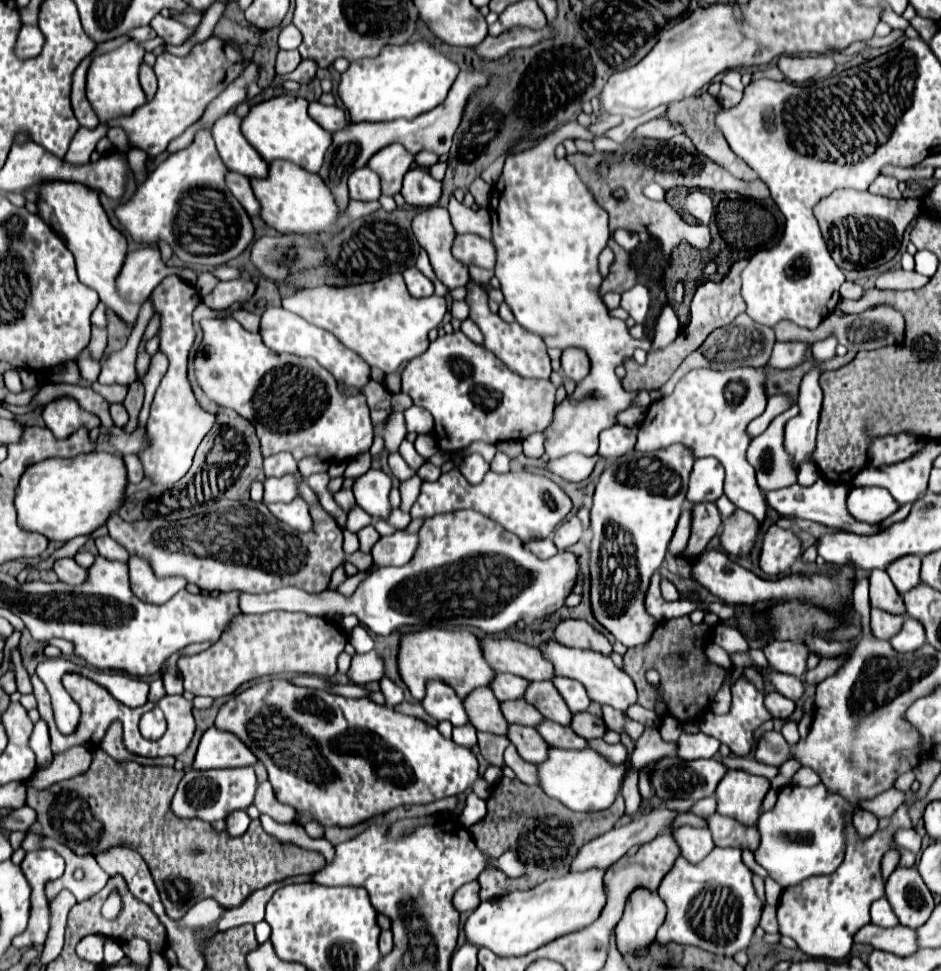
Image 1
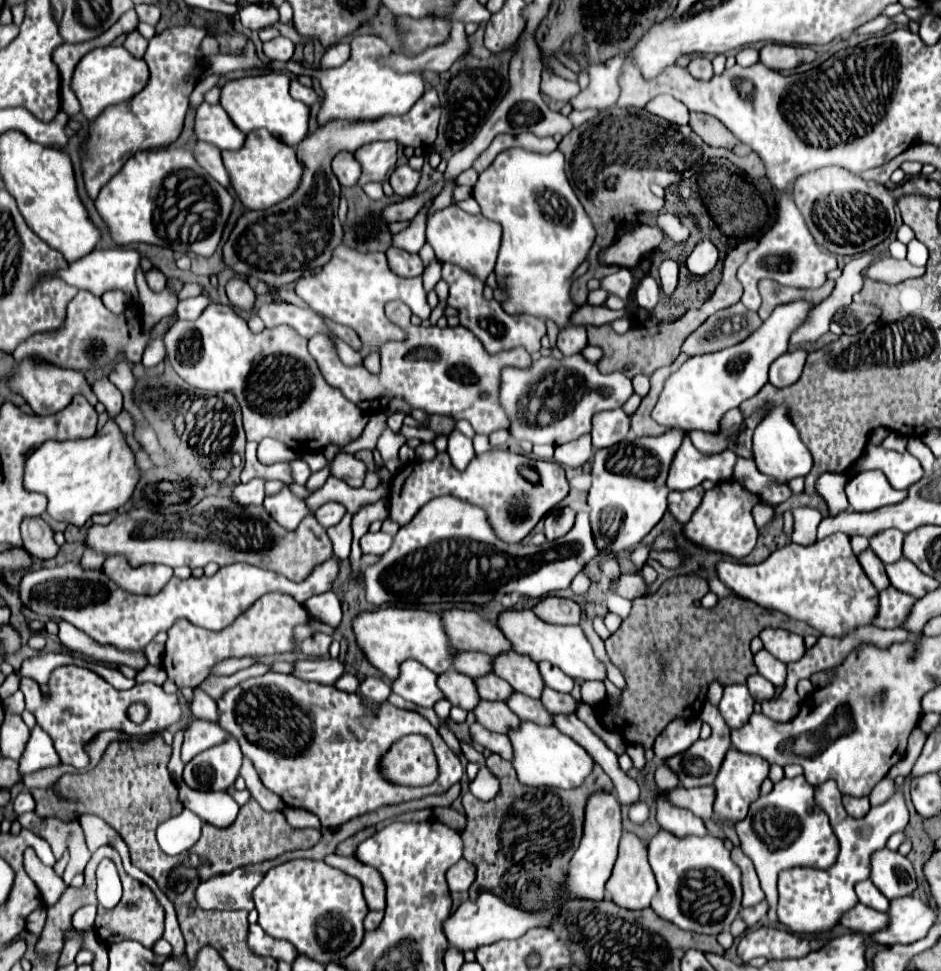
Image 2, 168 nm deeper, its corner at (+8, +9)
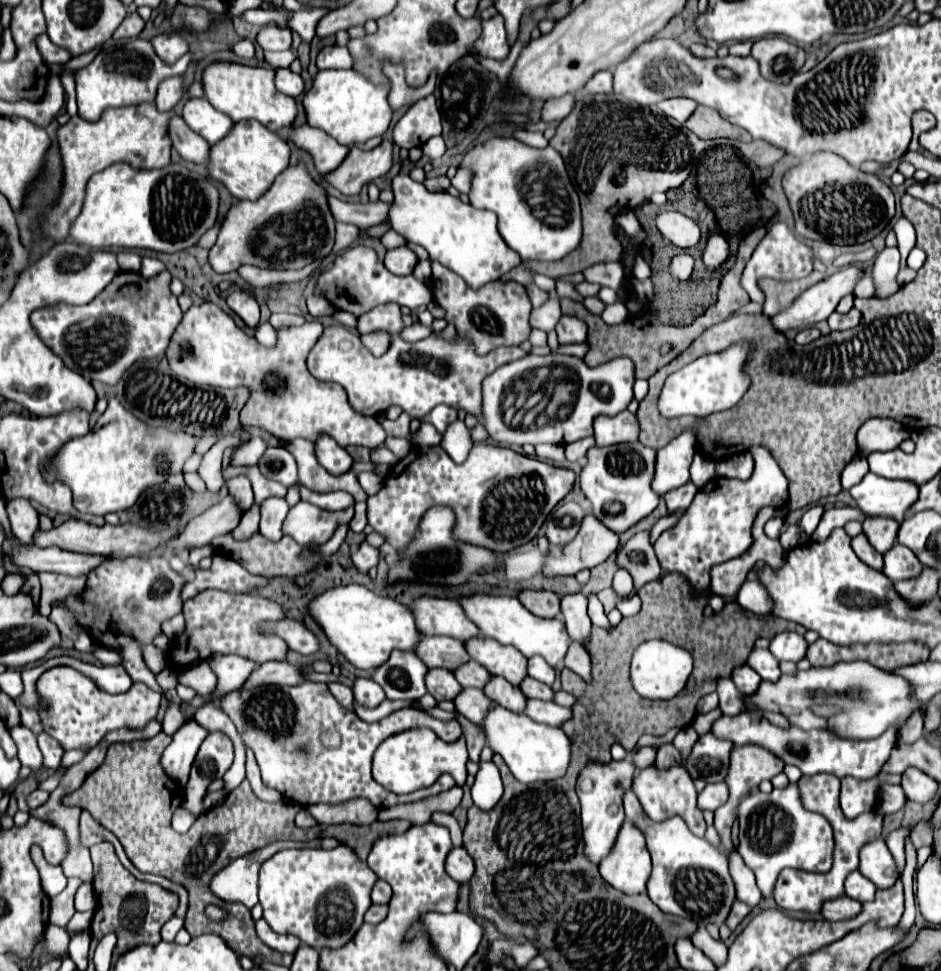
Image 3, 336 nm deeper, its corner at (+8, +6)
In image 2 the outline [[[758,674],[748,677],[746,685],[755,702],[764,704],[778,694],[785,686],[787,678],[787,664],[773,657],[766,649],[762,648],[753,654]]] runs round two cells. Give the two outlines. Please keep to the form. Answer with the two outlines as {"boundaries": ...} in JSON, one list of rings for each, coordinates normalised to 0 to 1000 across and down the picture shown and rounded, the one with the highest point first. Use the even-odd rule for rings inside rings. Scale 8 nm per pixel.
{"boundaries":[[[[810,667],[806,673],[800,674],[800,681],[803,684],[806,694],[813,697],[827,711],[834,706],[836,698],[836,684],[829,679],[821,677],[814,668]]],[[[808,694],[795,697],[793,705],[802,723],[809,725],[812,725],[812,722],[818,722],[820,719],[824,719],[828,712],[824,709],[824,705],[820,705],[818,701],[813,699],[813,697],[810,697]]]]}

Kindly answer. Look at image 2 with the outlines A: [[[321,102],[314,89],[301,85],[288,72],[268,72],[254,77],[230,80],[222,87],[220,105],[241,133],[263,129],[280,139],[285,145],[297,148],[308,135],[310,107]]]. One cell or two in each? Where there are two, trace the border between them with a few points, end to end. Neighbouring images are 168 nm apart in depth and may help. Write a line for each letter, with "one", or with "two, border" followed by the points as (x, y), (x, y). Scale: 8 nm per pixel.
A: two, border (293, 78), (289, 82), (289, 94), (303, 102), (308, 108)

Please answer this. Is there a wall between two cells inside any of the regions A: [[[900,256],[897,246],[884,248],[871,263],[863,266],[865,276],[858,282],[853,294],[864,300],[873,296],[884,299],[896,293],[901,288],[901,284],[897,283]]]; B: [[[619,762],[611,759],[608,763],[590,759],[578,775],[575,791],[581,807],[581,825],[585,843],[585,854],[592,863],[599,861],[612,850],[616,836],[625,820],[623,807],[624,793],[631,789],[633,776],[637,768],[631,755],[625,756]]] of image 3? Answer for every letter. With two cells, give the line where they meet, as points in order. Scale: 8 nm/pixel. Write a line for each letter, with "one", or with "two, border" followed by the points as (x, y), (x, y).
A: two, border (870, 263), (869, 270), (874, 282), (874, 295)
B: one

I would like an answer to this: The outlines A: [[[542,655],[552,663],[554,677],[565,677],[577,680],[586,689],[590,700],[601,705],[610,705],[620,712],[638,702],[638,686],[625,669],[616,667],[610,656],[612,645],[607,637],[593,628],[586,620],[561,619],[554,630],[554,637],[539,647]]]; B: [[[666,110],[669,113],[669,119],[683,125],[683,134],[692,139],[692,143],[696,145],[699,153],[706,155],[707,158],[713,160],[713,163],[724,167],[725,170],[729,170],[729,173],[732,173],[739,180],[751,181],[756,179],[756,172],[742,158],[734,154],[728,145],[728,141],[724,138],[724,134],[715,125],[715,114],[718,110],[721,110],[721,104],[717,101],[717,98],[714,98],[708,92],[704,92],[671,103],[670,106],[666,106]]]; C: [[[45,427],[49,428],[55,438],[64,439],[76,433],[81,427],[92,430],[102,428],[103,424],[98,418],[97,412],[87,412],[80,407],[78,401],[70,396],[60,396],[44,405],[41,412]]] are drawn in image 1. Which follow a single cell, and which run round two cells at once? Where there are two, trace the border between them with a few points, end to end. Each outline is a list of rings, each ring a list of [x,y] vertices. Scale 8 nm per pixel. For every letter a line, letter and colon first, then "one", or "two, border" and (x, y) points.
A: two, border (553, 639), (564, 645), (591, 648), (609, 655)
B: one
C: one

